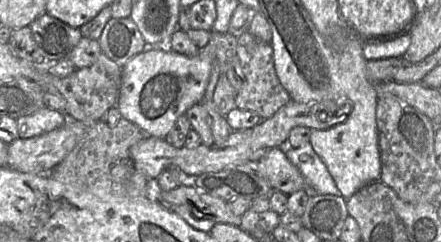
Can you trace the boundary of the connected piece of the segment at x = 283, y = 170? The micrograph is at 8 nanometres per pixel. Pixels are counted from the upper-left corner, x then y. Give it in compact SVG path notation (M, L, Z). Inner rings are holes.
M267 149L259 163L263 166L273 191L289 195L307 189L304 177L297 167L288 160L283 149Z

